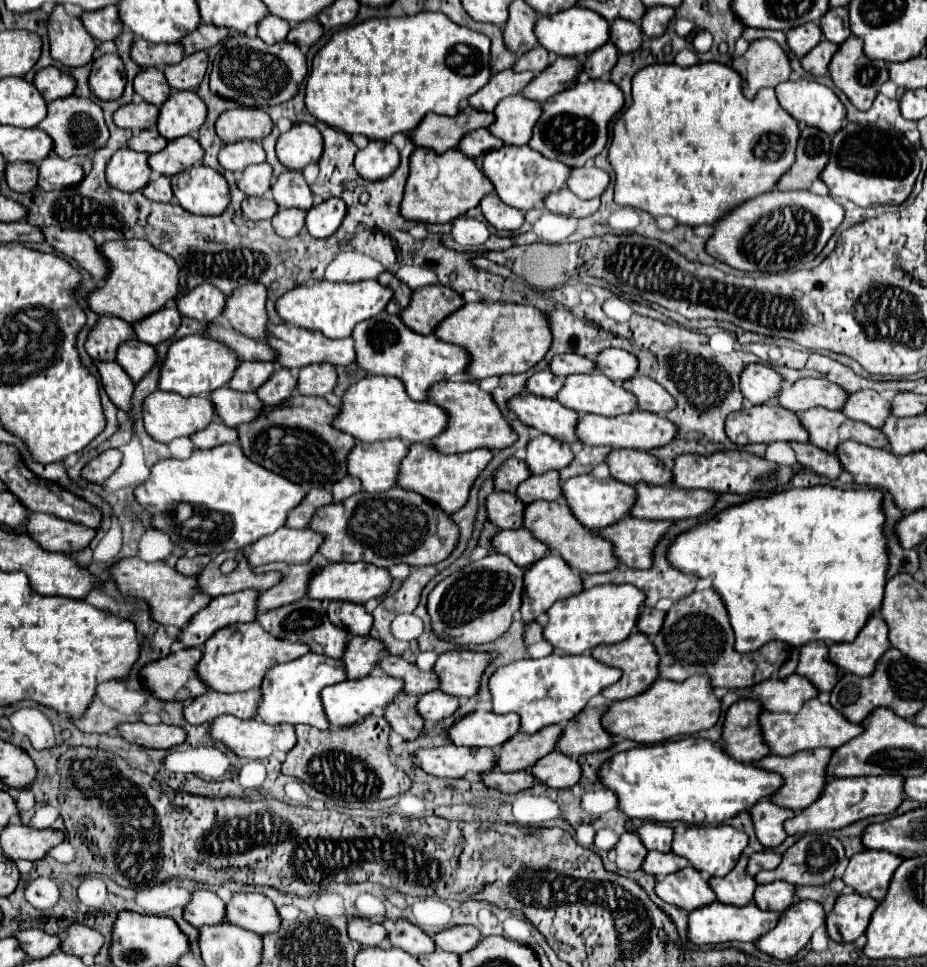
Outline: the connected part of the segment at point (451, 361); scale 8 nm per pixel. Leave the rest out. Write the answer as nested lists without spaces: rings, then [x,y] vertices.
[[[381,312],[371,320],[363,320],[355,326],[355,364],[367,374],[385,374],[395,376],[405,384],[407,394],[413,400],[427,400],[427,390],[439,380],[449,380],[455,374],[465,372],[469,356],[461,346],[447,344],[437,336],[421,336],[413,330],[405,330],[405,324],[399,316]]]

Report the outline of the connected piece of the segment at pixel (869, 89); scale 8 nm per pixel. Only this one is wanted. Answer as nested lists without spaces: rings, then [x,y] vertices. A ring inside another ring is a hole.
[[[851,36],[851,40],[845,40],[839,46],[839,52],[833,56],[831,64],[829,64],[829,74],[835,82],[835,86],[859,108],[859,110],[867,110],[871,108],[881,84],[885,84],[889,80],[889,66],[883,60],[869,60],[863,54],[863,40],[859,40],[857,36]]]

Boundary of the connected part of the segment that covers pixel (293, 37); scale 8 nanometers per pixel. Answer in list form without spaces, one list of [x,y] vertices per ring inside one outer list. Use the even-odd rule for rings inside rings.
[[[307,20],[303,24],[293,26],[287,40],[297,44],[303,52],[307,52],[315,42],[319,42],[321,36],[323,36],[323,26],[319,24],[319,20]]]

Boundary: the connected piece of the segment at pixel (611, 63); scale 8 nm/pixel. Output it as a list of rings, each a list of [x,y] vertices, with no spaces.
[[[607,42],[603,44],[603,48],[599,48],[597,52],[593,52],[587,62],[583,64],[583,70],[589,74],[589,78],[599,80],[605,74],[611,72],[611,68],[615,68],[615,60],[619,60],[619,52],[615,48],[615,44]]]

